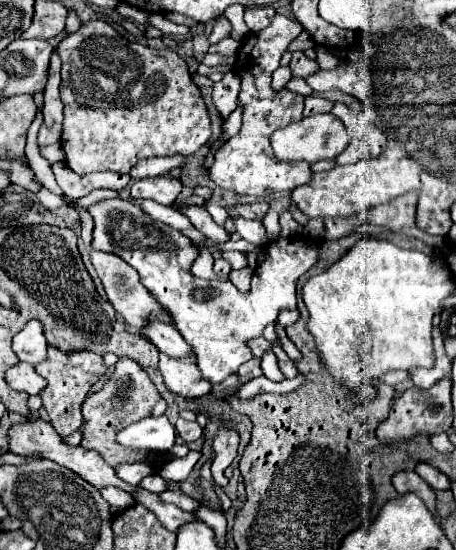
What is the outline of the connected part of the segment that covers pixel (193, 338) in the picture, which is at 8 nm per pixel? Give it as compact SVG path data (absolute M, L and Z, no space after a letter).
M101 200L91 204L87 212L93 216L91 248L117 254L139 272L139 280L167 314L171 314L175 330L179 330L183 340L193 348L199 370L213 386L235 374L243 362L251 360L251 350L245 344L249 338L261 336L263 328L273 324L281 310L297 308L295 284L319 256L319 242L303 236L277 238L267 244L267 258L253 272L251 290L241 294L231 282L195 278L191 264L197 258L197 250L191 240L179 230L155 222L131 200Z

